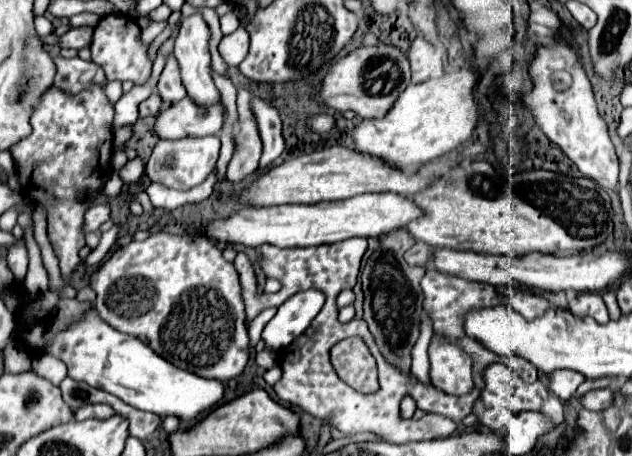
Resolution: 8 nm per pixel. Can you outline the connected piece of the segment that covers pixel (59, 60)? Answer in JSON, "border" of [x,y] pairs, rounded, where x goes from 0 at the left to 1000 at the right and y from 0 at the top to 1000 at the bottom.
{"border":[[[82,121],[82,129],[89,143],[85,186],[101,195],[104,204],[123,204],[136,195],[142,182],[155,182],[155,186],[168,182],[168,164],[161,147],[155,147],[146,134],[130,134],[127,125],[101,129],[95,121]]]}

